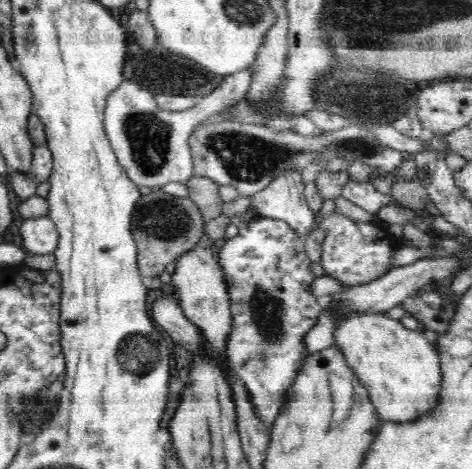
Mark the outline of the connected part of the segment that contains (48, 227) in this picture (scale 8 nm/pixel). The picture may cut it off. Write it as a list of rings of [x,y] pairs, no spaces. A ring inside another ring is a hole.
[[[50,217],[26,219],[19,227],[24,249],[30,254],[52,254],[58,247],[59,232]]]

